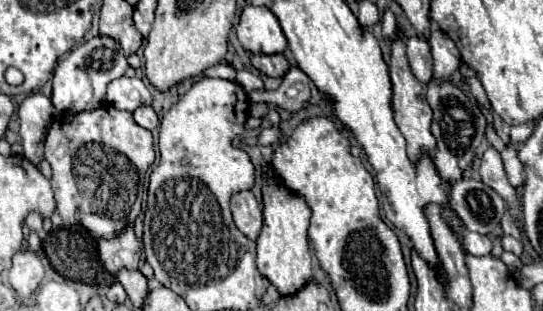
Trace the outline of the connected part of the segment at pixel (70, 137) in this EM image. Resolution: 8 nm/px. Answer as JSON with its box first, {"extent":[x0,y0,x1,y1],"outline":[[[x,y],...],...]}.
{"extent":[45,105,155,239],"outline":[[[111,105],[107,107],[99,107],[95,111],[83,111],[77,115],[67,115],[57,123],[57,141],[55,141],[55,149],[45,149],[45,159],[49,161],[53,173],[51,173],[51,185],[53,185],[53,193],[55,193],[55,201],[57,201],[57,211],[63,217],[65,225],[83,225],[95,239],[99,237],[115,237],[115,233],[119,233],[119,229],[125,229],[127,225],[133,225],[133,221],[137,219],[137,215],[141,213],[141,199],[139,199],[139,191],[141,191],[141,177],[145,177],[147,167],[155,161],[155,151],[153,151],[153,135],[151,131],[139,127],[133,119],[133,115],[129,111],[117,111]]]}

